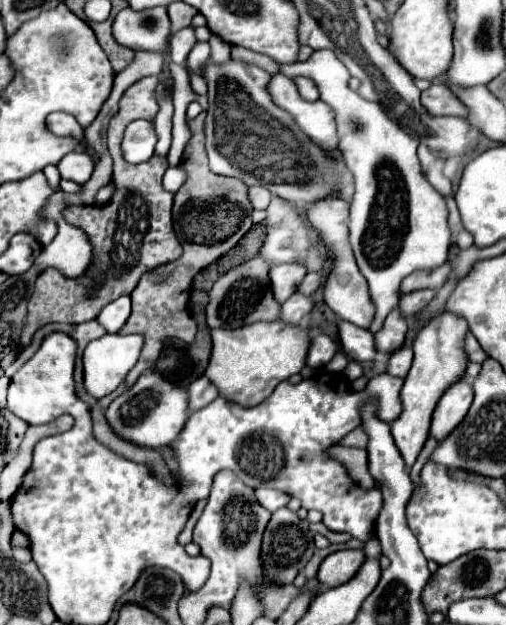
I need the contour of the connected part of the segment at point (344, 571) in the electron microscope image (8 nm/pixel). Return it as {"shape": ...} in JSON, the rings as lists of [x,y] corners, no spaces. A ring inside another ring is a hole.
{"shape":[[[361,549],[335,551],[329,557],[325,557],[323,563],[319,565],[317,579],[327,589],[343,585],[357,573],[357,569],[361,567],[363,559],[365,559],[365,553]]]}

